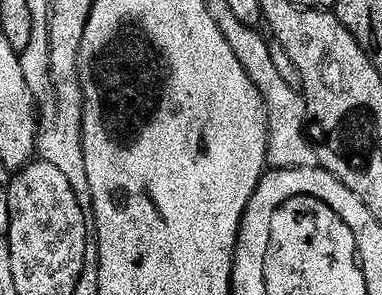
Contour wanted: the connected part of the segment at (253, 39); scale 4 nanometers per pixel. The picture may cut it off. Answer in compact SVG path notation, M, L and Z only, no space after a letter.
M238 22L238 30L222 30L224 40L228 40L228 48L236 52L240 64L248 72L248 76L256 84L266 106L266 164L270 170L295 170L315 165L316 150L306 139L306 113L305 97L278 71L274 63L274 54L270 51L271 43L258 35L259 31L253 26Z

